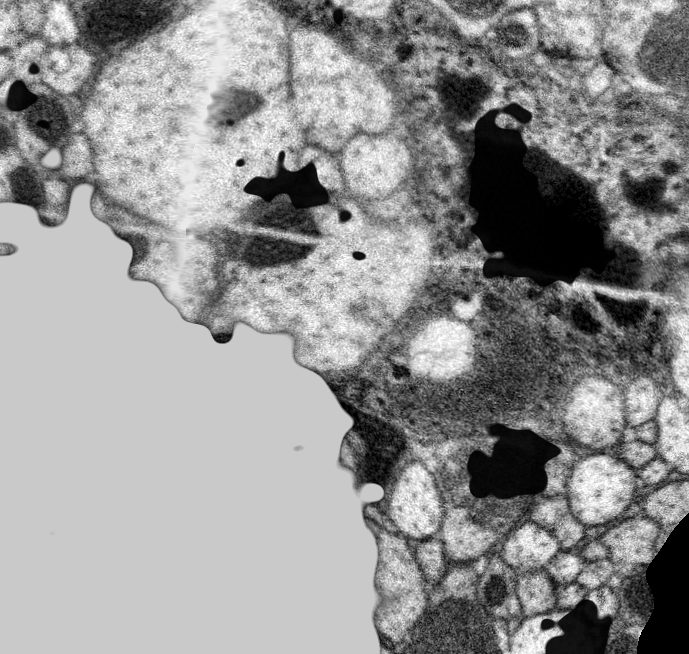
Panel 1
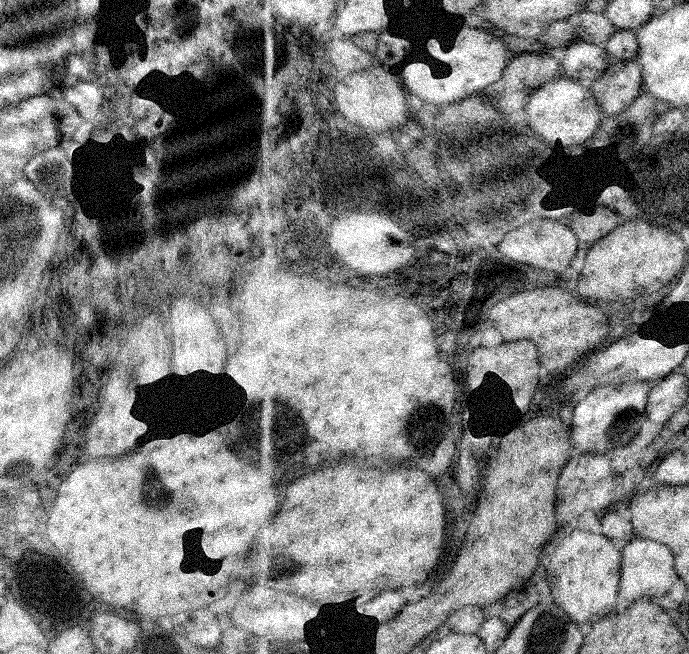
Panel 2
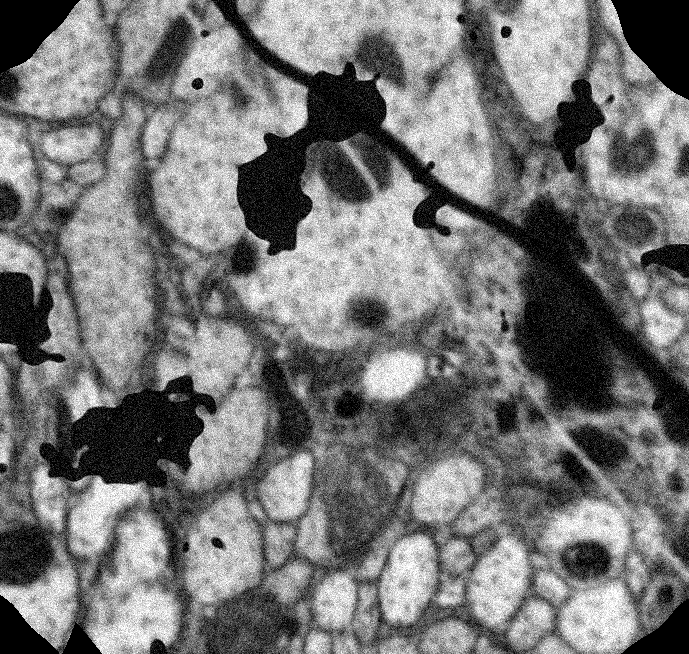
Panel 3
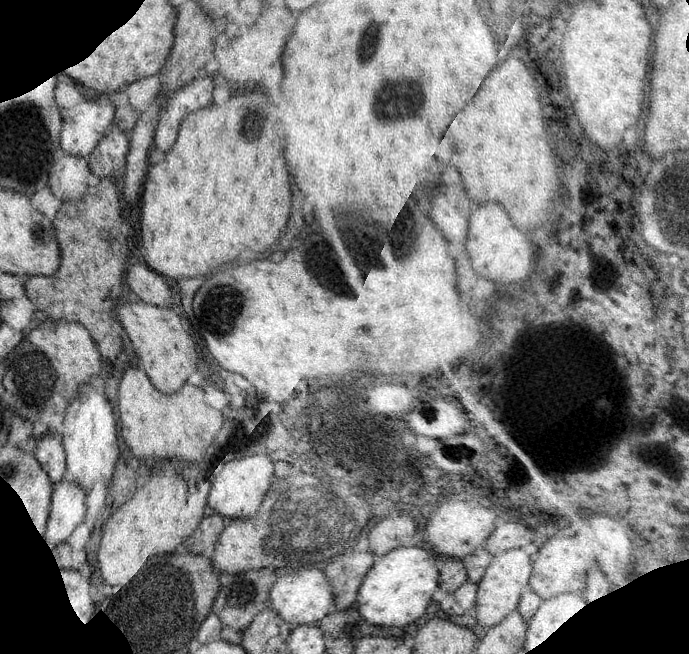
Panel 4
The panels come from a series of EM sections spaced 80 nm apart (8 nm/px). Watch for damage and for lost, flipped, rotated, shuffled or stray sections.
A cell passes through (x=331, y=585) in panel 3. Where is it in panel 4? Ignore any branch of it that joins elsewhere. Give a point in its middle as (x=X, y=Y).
(x=298, y=597)

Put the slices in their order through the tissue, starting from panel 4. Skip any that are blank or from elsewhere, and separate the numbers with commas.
4, 1, 2, 3

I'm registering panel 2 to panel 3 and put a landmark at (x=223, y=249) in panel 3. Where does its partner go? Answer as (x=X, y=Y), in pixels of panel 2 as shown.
(x=403, y=472)

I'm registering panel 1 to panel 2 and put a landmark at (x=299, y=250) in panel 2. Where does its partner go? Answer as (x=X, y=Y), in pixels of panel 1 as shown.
(x=444, y=292)

